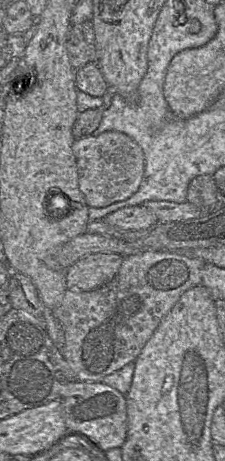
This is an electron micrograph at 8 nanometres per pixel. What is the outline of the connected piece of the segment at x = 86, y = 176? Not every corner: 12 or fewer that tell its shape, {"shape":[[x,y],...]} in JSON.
{"shape":[[106,131],[76,139],[89,208],[124,201],[145,170],[140,145]]}

